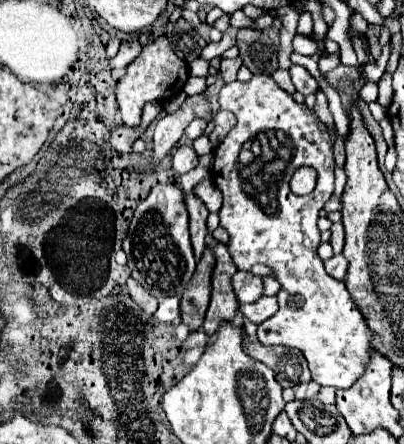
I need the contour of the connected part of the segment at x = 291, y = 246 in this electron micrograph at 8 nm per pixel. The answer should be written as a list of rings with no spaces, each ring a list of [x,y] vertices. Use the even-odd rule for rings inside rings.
[[[253,75],[247,83],[225,83],[219,91],[219,107],[235,113],[237,117],[237,125],[215,147],[213,163],[213,181],[223,193],[223,207],[219,211],[219,219],[221,227],[229,233],[227,249],[239,269],[249,271],[255,263],[263,263],[273,271],[273,277],[281,285],[277,293],[279,311],[257,327],[259,343],[299,349],[309,363],[313,381],[317,381],[319,385],[347,389],[355,383],[357,377],[363,375],[371,349],[371,333],[349,291],[345,289],[345,283],[333,281],[333,277],[325,273],[323,261],[317,257],[319,211],[333,195],[335,159],[333,143],[327,137],[327,129],[323,129],[323,123],[319,121],[319,117],[315,117],[313,109],[309,109],[305,103],[297,103],[273,81],[271,75]],[[303,165],[317,169],[317,187],[309,195],[295,195],[289,189],[289,179],[295,169]]]

